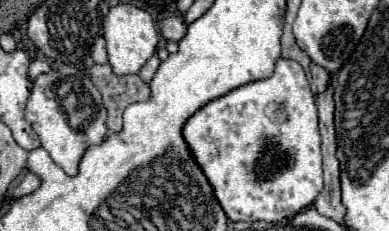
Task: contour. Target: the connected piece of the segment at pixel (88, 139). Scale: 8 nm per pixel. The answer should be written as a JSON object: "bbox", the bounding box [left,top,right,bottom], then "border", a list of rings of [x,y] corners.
{"bbox":[25,66,107,176],"border":[[[59,66],[51,74],[41,74],[33,82],[25,116],[37,132],[41,146],[69,176],[77,176],[83,152],[107,138],[107,110],[103,108],[101,94],[95,84],[91,84],[91,78],[75,66]]]}

